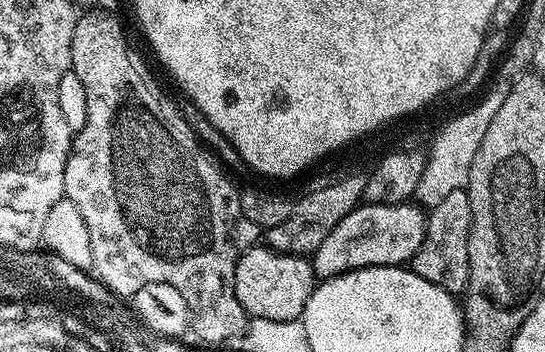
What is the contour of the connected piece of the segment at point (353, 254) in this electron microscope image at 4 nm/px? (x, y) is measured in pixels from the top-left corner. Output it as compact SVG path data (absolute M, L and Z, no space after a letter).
M370 202L356 206L331 232L311 256L318 279L334 278L368 266L405 266L412 263L423 244L427 214L420 205L407 202Z

